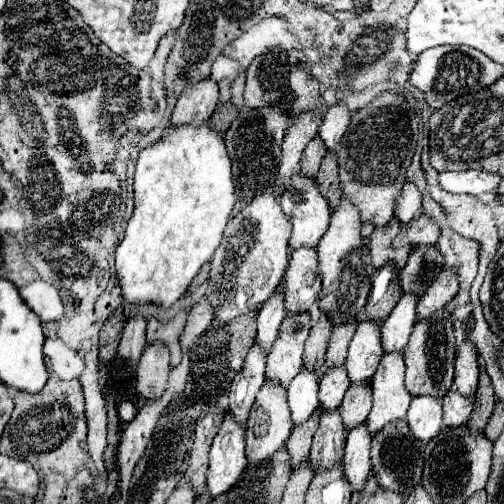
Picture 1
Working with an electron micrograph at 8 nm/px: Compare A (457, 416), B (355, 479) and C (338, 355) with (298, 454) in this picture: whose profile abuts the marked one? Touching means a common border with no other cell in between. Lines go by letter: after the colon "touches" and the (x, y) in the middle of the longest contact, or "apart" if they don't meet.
A: apart
B: apart
C: apart

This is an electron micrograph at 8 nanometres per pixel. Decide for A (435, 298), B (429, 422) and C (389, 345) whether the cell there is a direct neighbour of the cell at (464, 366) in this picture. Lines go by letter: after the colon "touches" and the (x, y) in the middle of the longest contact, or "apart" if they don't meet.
A: apart
B: apart
C: apart

